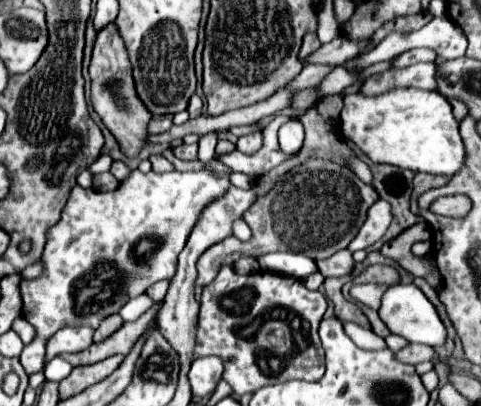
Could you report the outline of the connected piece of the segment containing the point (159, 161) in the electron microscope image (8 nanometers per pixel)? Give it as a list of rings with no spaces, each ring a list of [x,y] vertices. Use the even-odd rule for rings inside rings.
[[[160,154],[150,156],[148,160],[152,162],[152,170],[154,170],[154,172],[170,172],[170,170],[174,170],[174,166],[172,166],[164,156],[160,156]]]

